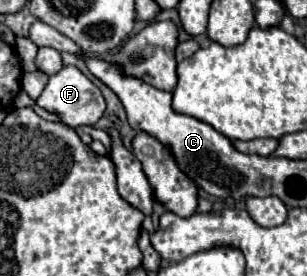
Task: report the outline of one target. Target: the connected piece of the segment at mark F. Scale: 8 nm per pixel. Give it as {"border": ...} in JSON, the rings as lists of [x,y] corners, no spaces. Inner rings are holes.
{"border":[[[63,66],[55,76],[49,78],[45,84],[41,96],[35,100],[41,108],[45,108],[51,114],[57,114],[59,120],[71,128],[79,126],[93,126],[105,112],[105,100],[101,90],[75,66]]]}

